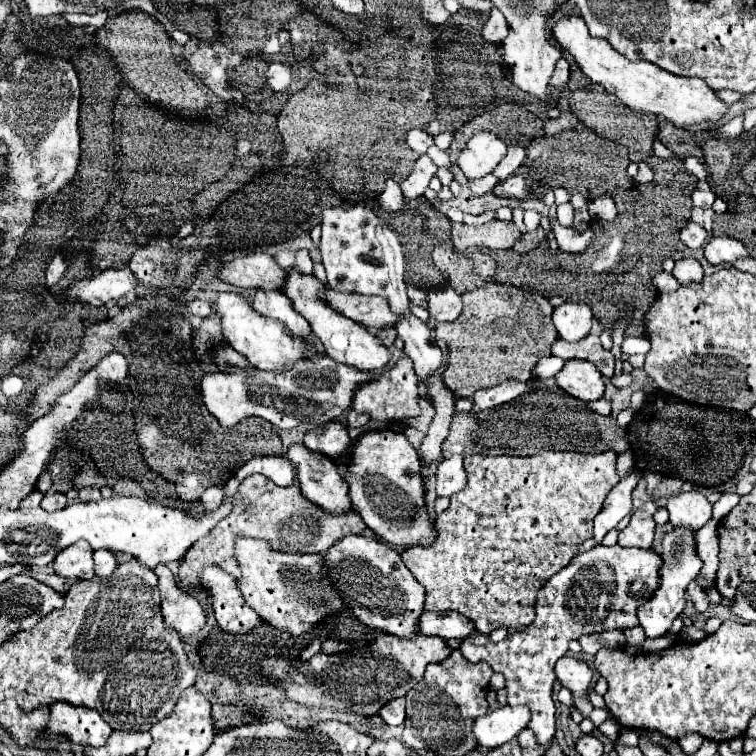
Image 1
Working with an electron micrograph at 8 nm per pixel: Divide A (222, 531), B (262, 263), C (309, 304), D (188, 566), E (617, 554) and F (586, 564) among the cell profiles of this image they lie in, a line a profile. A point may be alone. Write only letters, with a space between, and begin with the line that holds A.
A D
B
C
E F

